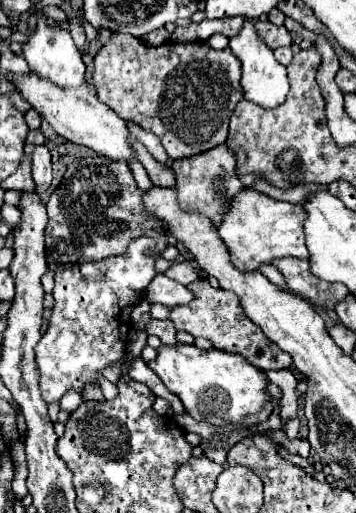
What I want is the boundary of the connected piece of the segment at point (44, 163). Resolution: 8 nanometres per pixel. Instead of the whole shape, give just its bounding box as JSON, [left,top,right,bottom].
[32,145,52,193]

